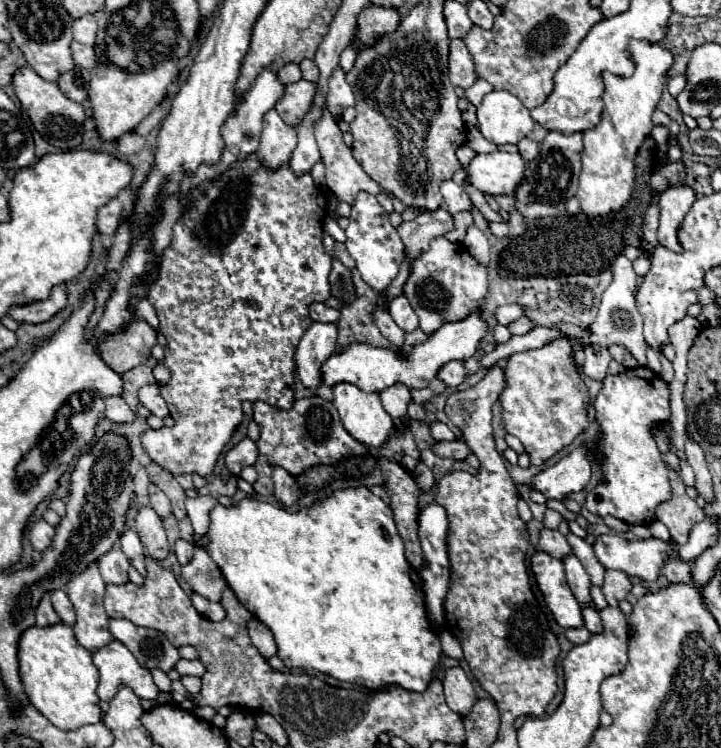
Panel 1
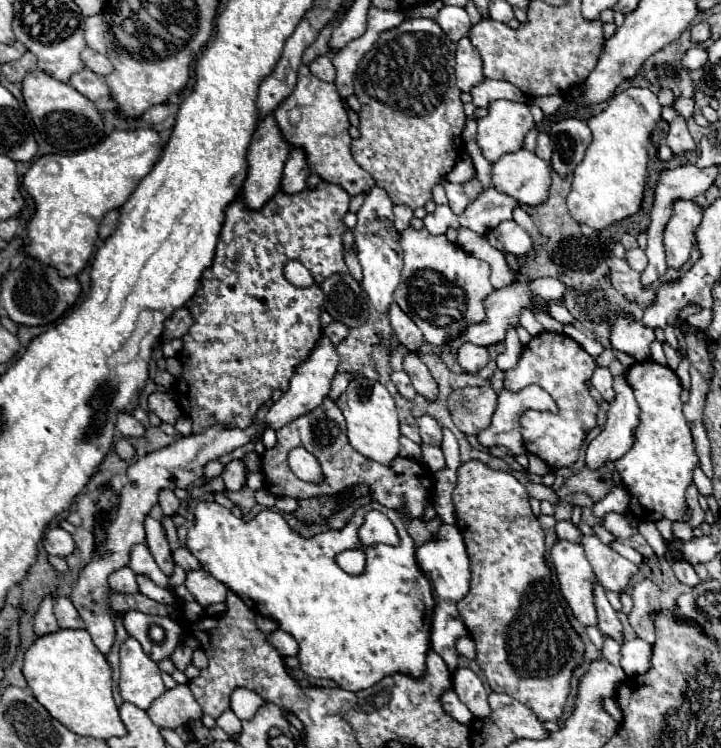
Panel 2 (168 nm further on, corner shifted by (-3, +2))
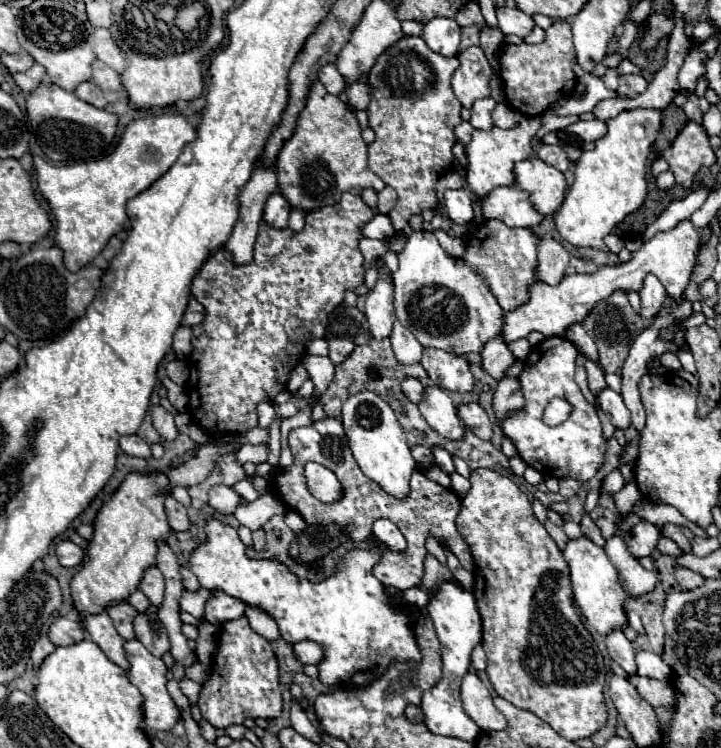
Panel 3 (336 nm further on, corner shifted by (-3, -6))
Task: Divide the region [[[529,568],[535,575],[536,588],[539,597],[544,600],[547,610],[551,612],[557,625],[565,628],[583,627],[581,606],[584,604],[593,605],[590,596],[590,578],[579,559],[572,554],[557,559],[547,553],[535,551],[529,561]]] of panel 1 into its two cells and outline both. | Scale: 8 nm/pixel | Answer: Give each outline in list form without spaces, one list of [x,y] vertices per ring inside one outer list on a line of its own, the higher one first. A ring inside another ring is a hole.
[[[535,551],[530,558],[529,568],[535,575],[537,593],[557,625],[565,629],[583,627],[581,604],[568,586],[561,558]]]
[[[572,554],[566,555],[561,558],[563,569],[565,572],[565,579],[567,580],[568,586],[571,588],[571,592],[575,595],[577,602],[582,605],[593,605],[590,596],[590,578],[585,568],[579,562],[579,559]]]

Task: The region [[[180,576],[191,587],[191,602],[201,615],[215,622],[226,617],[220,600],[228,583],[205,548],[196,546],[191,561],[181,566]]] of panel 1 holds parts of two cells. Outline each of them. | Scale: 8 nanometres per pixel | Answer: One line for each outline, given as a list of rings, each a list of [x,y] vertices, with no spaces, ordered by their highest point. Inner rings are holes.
[[[198,546],[191,561],[181,566],[180,576],[185,578],[192,592],[209,601],[220,602],[223,588],[228,586],[215,561],[205,548]]]
[[[191,592],[190,598],[193,607],[207,619],[218,622],[226,617],[225,609],[220,605],[220,602],[209,601],[209,599],[195,592]]]

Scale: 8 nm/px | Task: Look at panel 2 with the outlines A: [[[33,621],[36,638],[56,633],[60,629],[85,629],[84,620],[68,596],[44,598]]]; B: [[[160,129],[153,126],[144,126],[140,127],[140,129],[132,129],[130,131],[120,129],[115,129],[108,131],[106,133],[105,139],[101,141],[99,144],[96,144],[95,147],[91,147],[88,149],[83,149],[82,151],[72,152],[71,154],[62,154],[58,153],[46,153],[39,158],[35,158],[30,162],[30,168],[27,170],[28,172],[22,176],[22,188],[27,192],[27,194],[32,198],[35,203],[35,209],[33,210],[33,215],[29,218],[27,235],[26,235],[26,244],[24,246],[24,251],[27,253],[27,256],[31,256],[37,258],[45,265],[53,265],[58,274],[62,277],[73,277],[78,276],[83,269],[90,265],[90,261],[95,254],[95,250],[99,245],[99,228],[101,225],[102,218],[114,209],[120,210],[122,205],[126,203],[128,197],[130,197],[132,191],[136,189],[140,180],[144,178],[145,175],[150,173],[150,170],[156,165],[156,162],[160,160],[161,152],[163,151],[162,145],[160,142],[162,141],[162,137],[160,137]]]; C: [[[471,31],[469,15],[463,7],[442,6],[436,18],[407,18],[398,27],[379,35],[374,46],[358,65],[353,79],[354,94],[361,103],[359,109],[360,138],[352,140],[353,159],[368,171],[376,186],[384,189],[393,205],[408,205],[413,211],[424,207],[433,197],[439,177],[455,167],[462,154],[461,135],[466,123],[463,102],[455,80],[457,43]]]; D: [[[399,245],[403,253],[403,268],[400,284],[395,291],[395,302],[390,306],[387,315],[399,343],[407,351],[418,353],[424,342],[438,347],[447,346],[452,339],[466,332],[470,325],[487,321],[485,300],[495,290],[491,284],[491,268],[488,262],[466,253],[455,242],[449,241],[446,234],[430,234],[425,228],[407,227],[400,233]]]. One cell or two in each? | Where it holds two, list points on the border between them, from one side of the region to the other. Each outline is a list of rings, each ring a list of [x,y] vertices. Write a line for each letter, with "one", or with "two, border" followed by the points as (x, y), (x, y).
A: two, border (55, 597), (52, 610), (60, 628)
B: one
C: two, border (434, 18), (433, 20), (441, 30), (456, 44)
D: two, border (395, 301), (397, 306), (419, 329), (425, 341)

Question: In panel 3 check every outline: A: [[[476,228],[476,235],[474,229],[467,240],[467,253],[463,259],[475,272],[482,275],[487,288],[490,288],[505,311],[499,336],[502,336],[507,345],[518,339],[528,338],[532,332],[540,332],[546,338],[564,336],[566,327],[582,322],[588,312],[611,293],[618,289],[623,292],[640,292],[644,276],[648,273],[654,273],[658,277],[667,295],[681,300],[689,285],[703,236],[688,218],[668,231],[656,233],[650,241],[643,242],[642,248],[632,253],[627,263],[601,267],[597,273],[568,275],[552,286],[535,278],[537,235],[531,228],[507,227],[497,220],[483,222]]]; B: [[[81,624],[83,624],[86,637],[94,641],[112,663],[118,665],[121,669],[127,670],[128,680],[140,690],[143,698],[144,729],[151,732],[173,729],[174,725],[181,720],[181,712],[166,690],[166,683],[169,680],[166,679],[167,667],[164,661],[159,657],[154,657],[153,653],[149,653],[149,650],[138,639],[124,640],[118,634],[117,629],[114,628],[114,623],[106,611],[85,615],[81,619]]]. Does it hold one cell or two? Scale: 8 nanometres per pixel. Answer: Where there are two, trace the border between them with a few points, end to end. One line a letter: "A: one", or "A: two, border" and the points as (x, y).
A: two, border (537, 281), (534, 281), (528, 287), (527, 299), (524, 302), (505, 312)
B: two, border (125, 640), (122, 646), (124, 658), (128, 664), (127, 670)

